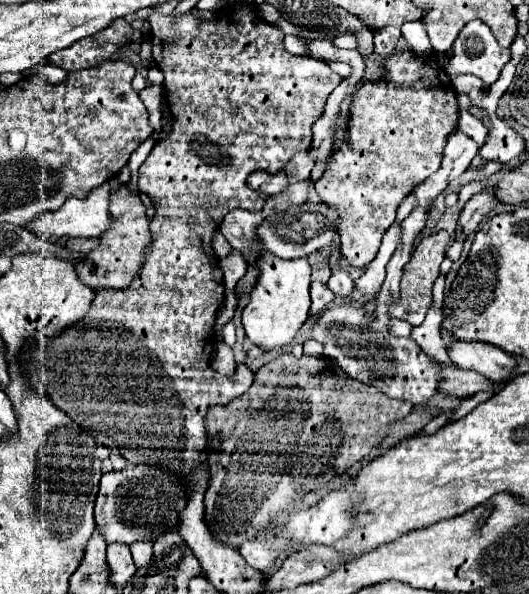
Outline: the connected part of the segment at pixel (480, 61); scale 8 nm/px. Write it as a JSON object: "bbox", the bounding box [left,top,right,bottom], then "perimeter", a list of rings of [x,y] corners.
{"bbox":[445,20,511,86],"perimeter":[[[471,20],[459,32],[453,44],[451,62],[445,72],[449,74],[449,78],[455,78],[459,74],[473,74],[489,86],[499,78],[509,58],[511,50],[501,48],[483,22]]]}

